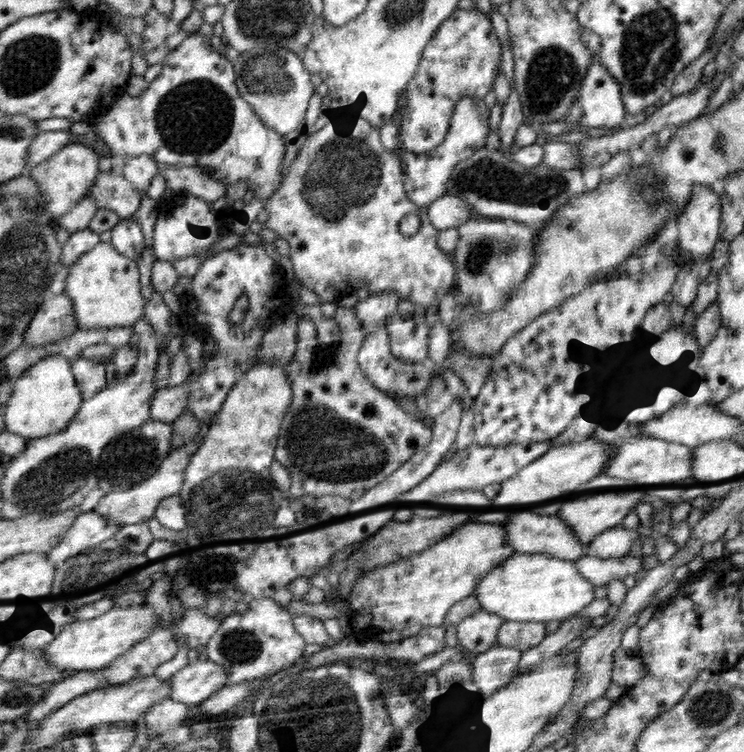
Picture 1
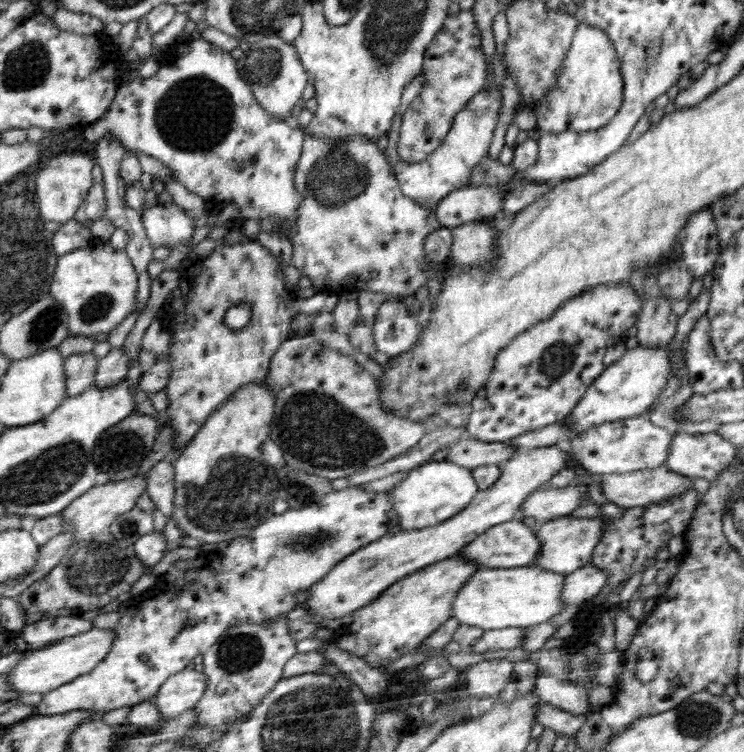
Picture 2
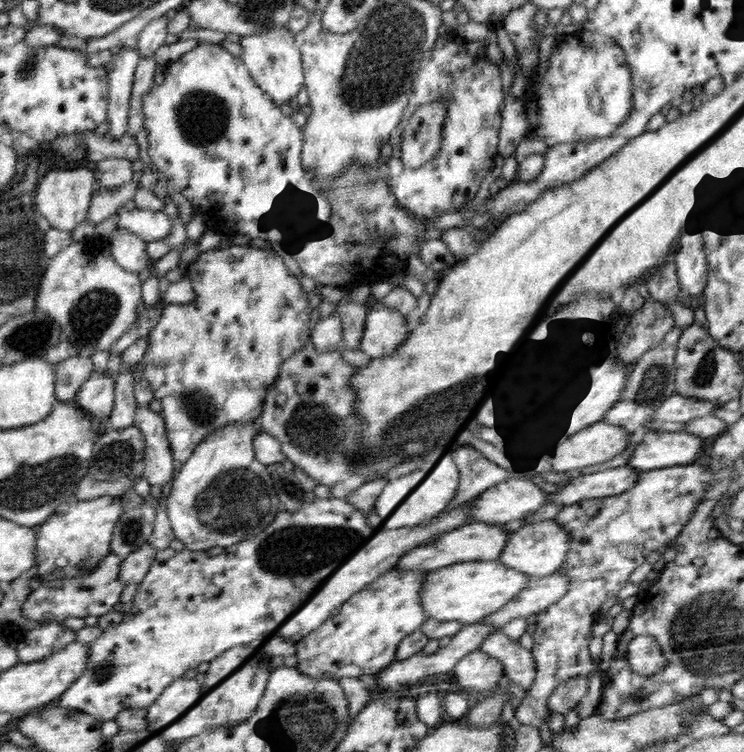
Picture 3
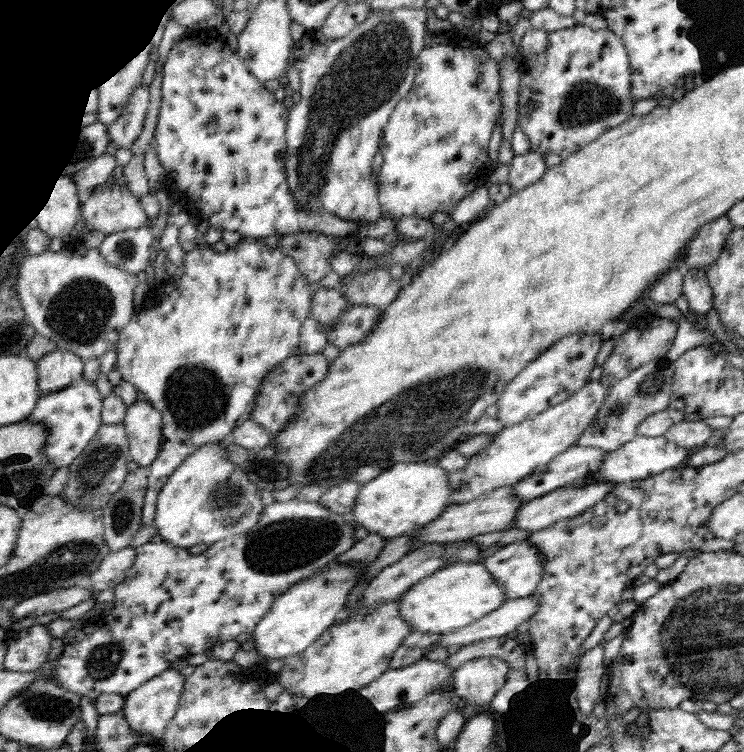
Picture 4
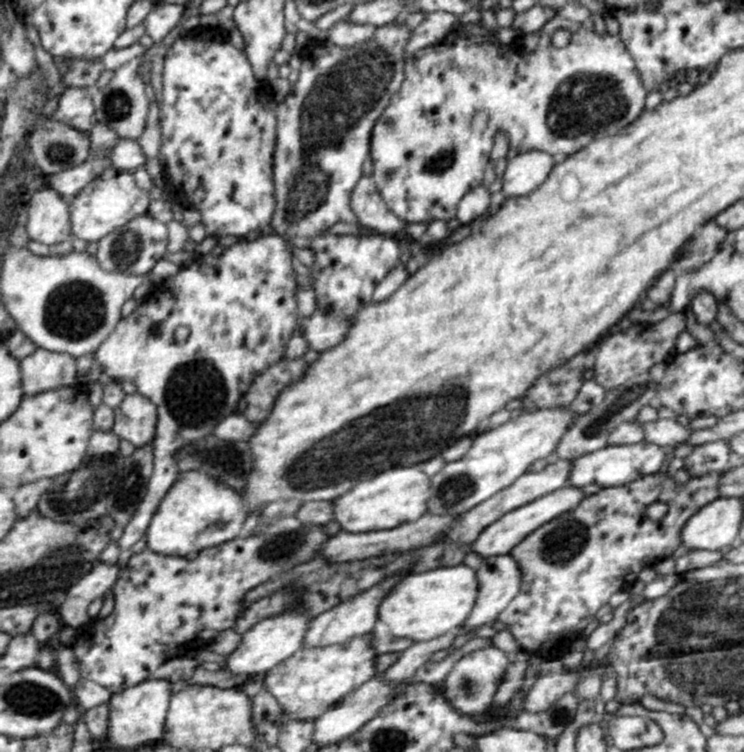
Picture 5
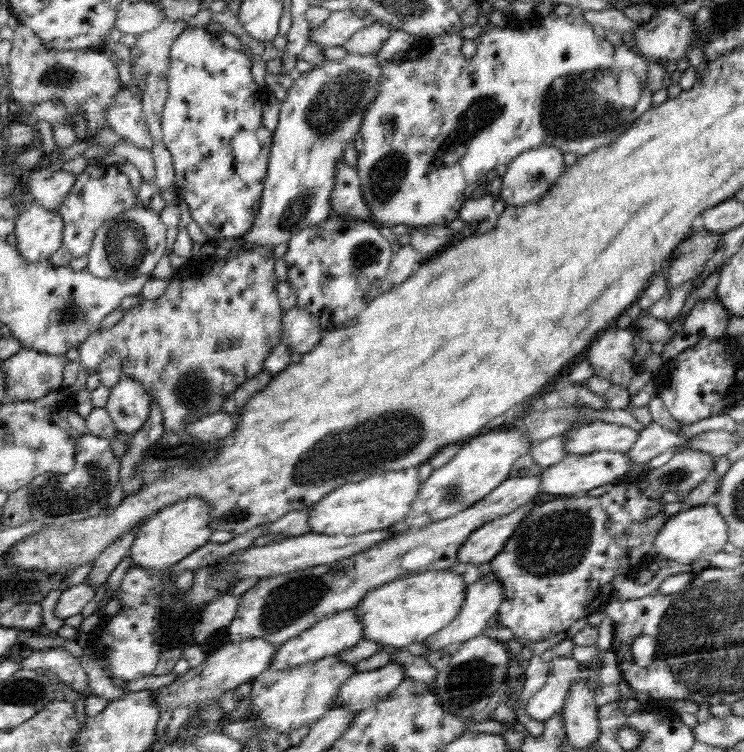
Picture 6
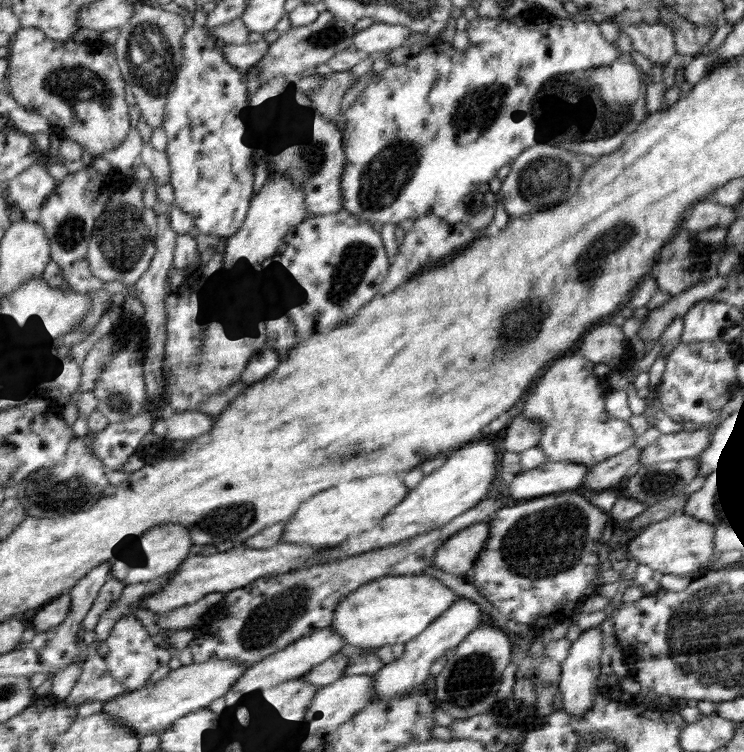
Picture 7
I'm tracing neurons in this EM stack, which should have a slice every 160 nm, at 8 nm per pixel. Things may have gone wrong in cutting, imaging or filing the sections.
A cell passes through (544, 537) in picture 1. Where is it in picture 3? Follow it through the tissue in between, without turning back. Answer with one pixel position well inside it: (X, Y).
(474, 542)

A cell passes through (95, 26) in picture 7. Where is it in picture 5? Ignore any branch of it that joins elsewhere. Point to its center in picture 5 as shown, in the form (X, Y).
(163, 18)

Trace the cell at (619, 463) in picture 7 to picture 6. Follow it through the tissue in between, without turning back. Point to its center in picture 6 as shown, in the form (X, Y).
(654, 440)

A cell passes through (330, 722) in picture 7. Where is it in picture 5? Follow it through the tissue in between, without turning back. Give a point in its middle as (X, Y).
(410, 660)

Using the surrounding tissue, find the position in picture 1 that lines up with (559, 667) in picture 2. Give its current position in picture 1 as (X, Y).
(558, 662)

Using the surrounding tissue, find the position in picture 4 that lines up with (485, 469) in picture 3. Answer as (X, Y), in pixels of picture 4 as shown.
(492, 476)

